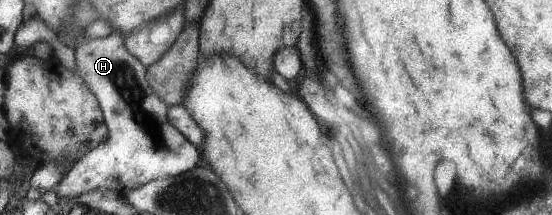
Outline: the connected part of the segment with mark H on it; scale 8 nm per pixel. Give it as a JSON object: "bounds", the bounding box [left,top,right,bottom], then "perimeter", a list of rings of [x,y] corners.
{"bounds":[54,16,201,198],"perimeter":[[[65,16],[54,32],[72,44],[75,70],[95,96],[107,130],[107,138],[76,160],[57,183],[57,198],[75,198],[97,188],[120,194],[196,166],[201,158],[200,148],[190,144],[169,124],[169,106],[151,90],[146,68],[127,52],[121,34],[111,32],[105,38],[86,38],[85,27],[79,28],[71,16]]]}

